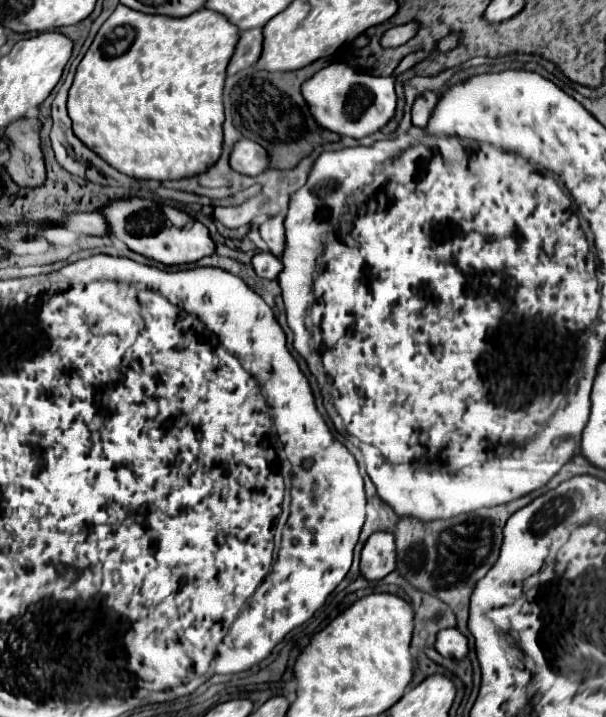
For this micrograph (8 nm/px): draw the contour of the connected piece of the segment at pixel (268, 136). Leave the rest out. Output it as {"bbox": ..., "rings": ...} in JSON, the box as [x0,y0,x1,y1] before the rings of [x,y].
{"bbox":[231,60,325,170],"rings":[[[321,60],[293,72],[267,72],[251,70],[237,80],[231,92],[231,116],[235,128],[249,140],[263,144],[269,152],[269,168],[289,170],[295,168],[301,158],[309,156],[317,144],[323,142],[325,130],[315,122],[309,104],[301,94],[301,84],[321,70]]]}

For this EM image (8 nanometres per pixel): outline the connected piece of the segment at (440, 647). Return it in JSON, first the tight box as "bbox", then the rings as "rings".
{"bbox":[437,628,469,658],"rings":[[[447,628],[437,636],[437,652],[449,658],[465,658],[469,654],[469,642],[457,628]]]}

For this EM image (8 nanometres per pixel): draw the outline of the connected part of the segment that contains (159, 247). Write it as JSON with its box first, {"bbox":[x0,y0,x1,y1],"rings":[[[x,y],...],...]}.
{"bbox":[99,198,215,266],"rings":[[[151,198],[111,200],[111,204],[105,204],[99,212],[109,224],[111,236],[121,240],[129,250],[165,266],[197,262],[199,258],[211,256],[215,252],[215,244],[209,236],[209,230],[201,222],[177,208],[155,204]]]}

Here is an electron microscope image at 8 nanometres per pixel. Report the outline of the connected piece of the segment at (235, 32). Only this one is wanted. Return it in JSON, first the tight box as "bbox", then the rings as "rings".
{"bbox":[67,4,241,182],"rings":[[[119,4],[115,8],[115,12],[105,20],[105,24],[97,32],[93,44],[89,46],[87,54],[79,62],[73,84],[69,88],[67,112],[69,112],[69,118],[73,120],[75,136],[85,146],[95,150],[113,168],[117,168],[119,172],[133,176],[133,178],[165,182],[165,180],[179,180],[179,178],[187,178],[187,176],[195,176],[195,174],[205,172],[207,168],[211,168],[219,160],[221,150],[223,150],[223,120],[225,120],[223,118],[223,82],[225,82],[227,64],[235,52],[237,42],[239,42],[239,34],[241,34],[241,30],[235,24],[231,24],[223,14],[217,14],[217,12],[207,10],[207,8],[195,12],[187,18],[169,18],[169,16],[141,14],[137,10],[131,10],[123,4]]]}

